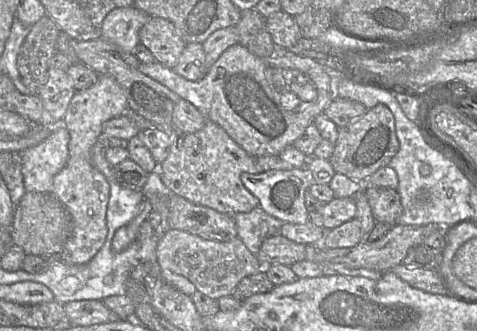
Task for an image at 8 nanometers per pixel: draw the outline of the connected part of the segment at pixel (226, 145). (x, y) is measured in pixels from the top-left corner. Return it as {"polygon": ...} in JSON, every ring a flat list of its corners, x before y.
{"polygon":[[206,120,205,126,194,133,175,133,167,157,159,165,162,182,172,193,220,213,234,216,248,213,259,206,259,200,242,183,241,174,265,172,219,125]]}

